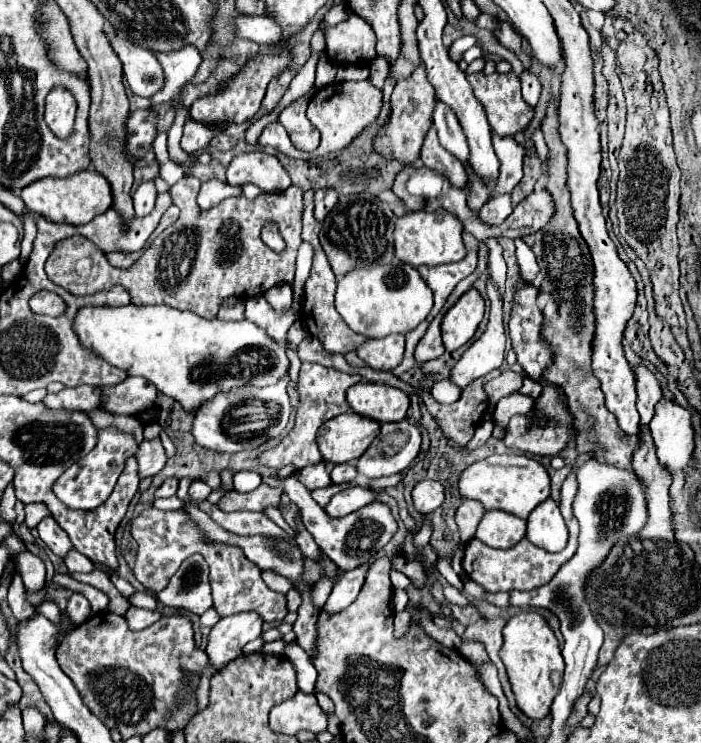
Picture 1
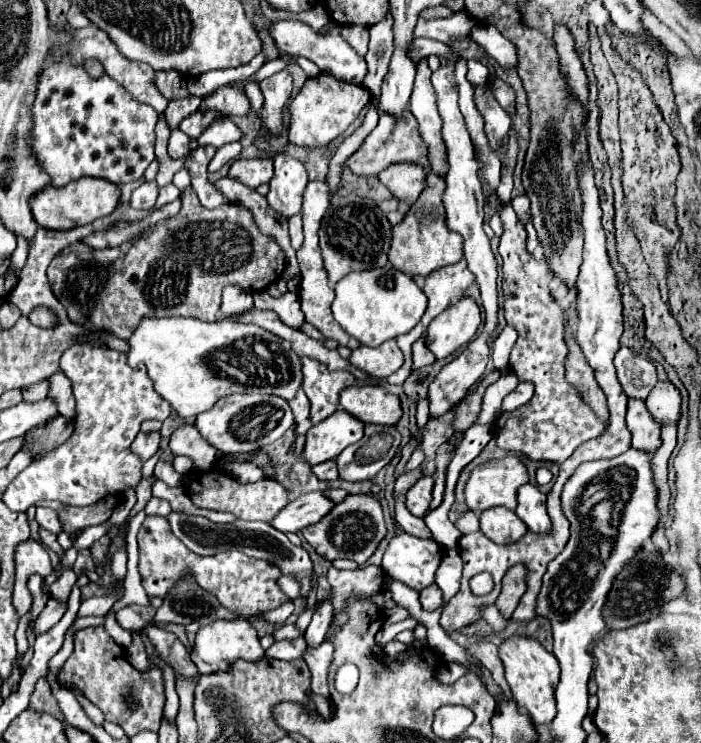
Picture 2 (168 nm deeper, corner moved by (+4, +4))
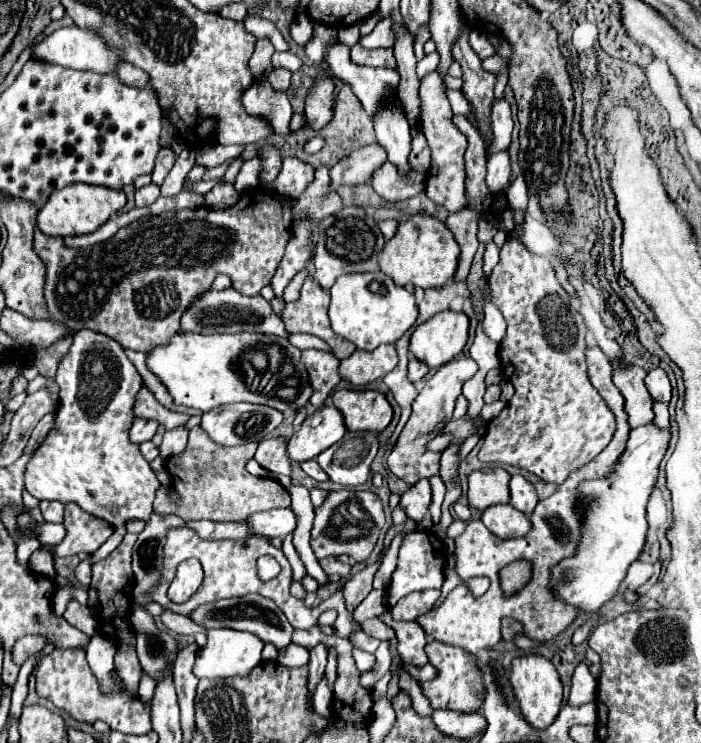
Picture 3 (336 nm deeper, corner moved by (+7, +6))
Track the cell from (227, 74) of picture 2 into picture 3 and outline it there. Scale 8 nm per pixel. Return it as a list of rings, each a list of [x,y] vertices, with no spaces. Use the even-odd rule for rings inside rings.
[[[278,51],[274,53],[272,63],[274,63],[274,67],[284,67],[284,69],[288,69],[292,73],[298,71],[304,65],[298,55],[294,55],[294,53],[278,53]]]

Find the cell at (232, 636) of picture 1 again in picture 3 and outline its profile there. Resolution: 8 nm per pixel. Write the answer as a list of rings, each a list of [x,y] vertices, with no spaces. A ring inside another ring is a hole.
[[[210,629],[208,643],[198,651],[194,675],[198,679],[226,679],[226,677],[244,677],[260,663],[260,651],[264,643],[256,635],[236,629]]]

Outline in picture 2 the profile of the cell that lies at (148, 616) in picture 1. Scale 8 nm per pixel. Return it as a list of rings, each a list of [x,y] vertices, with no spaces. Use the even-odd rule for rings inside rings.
[[[131,631],[131,645],[127,647],[127,661],[139,669],[139,671],[145,671],[147,669],[147,651],[145,643],[141,637],[141,631]]]

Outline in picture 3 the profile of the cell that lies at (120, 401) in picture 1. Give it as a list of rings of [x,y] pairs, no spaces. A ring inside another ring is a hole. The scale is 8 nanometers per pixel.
[[[80,329],[74,333],[74,343],[70,351],[64,355],[64,359],[58,365],[56,373],[56,383],[60,387],[60,403],[56,409],[56,419],[54,427],[44,439],[44,443],[34,451],[32,459],[26,463],[26,473],[24,473],[24,483],[26,489],[38,499],[50,499],[50,501],[60,501],[60,503],[76,503],[84,511],[106,519],[112,527],[114,533],[112,537],[94,553],[94,561],[100,561],[108,557],[124,539],[126,535],[126,523],[132,519],[142,519],[148,521],[152,515],[152,503],[156,497],[156,491],[160,487],[158,477],[154,475],[150,463],[142,457],[140,449],[136,443],[130,441],[128,431],[132,425],[132,407],[136,393],[140,391],[142,377],[132,365],[132,361],[126,357],[124,349],[120,343],[114,339],[100,335],[96,331]]]

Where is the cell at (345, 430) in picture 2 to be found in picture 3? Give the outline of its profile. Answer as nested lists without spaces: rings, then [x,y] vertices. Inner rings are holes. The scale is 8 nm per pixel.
[[[324,405],[304,419],[302,427],[288,439],[286,453],[292,461],[308,461],[344,437],[344,419],[334,405]]]

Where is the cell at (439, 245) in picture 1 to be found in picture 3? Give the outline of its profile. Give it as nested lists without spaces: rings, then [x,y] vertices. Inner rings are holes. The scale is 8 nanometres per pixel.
[[[416,213],[398,225],[396,235],[384,245],[378,265],[382,273],[392,277],[392,281],[400,287],[414,285],[420,289],[432,289],[446,285],[454,277],[458,255],[460,247],[450,229],[430,215]]]

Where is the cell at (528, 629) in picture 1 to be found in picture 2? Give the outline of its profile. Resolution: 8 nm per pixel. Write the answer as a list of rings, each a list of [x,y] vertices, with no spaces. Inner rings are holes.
[[[511,635],[499,647],[499,657],[505,665],[505,677],[511,687],[513,699],[519,707],[523,707],[533,723],[551,723],[555,709],[555,687],[559,683],[559,661],[553,653],[549,653],[539,639],[529,635]]]

